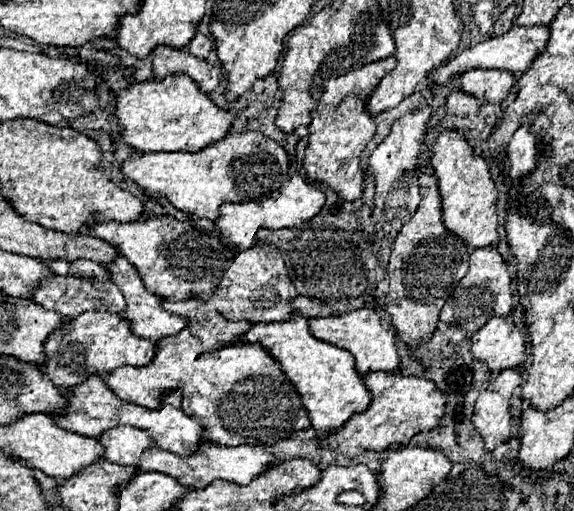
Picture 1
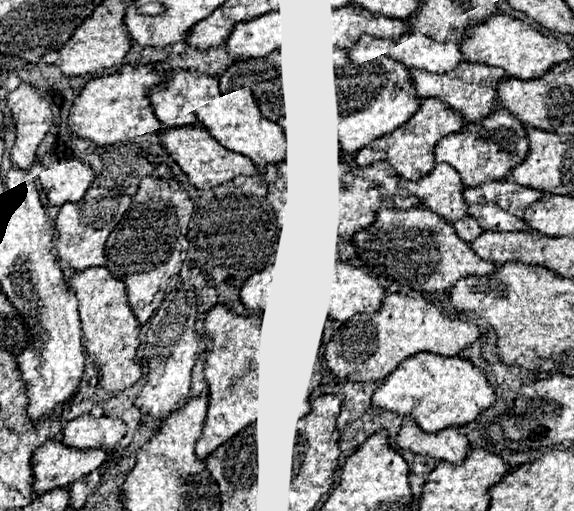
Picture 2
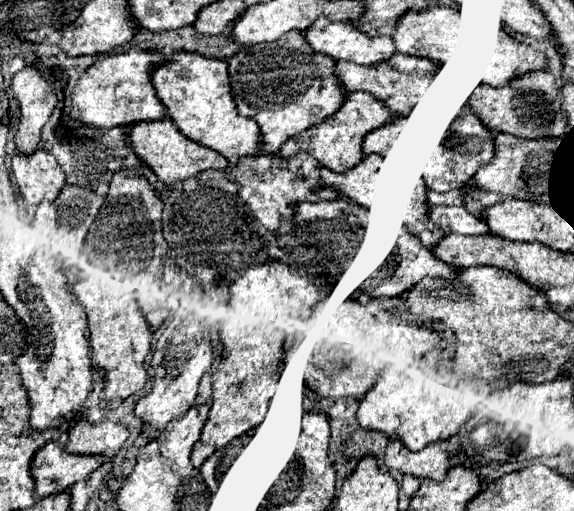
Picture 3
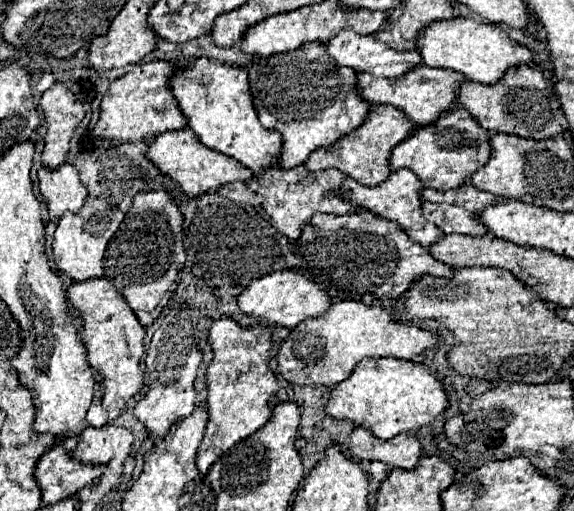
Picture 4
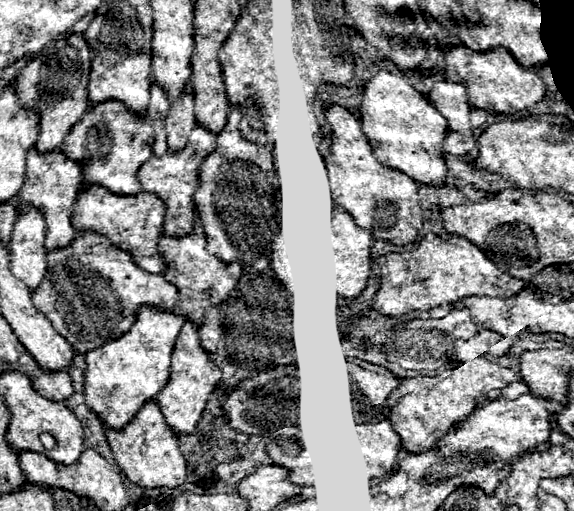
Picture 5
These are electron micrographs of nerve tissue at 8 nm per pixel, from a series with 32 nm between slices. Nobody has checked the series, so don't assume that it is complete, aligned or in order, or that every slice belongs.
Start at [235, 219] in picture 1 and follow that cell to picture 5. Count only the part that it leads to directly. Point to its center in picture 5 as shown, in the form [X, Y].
[342, 252]

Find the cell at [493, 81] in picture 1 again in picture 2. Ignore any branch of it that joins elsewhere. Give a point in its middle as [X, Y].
[87, 432]

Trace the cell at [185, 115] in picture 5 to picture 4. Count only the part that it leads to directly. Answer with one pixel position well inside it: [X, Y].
[450, 218]

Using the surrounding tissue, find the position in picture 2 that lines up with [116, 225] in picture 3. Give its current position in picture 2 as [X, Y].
[140, 228]

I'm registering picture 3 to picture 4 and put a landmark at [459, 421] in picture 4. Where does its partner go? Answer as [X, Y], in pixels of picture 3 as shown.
[481, 428]

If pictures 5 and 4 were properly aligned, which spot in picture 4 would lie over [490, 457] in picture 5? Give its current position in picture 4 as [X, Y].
[38, 370]

